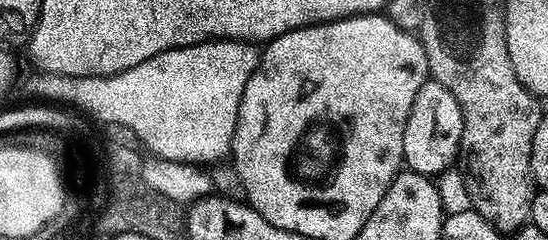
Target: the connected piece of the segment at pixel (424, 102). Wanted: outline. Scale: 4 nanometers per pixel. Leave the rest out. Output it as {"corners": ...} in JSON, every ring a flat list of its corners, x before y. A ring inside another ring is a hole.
{"corners":[[426,80,411,104,407,124,403,128,403,162,406,167,420,174,438,176,458,161,463,136,463,112,459,100,443,88,443,84]]}

